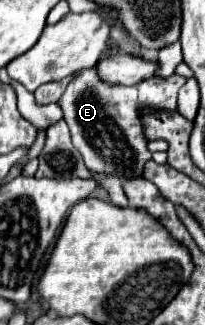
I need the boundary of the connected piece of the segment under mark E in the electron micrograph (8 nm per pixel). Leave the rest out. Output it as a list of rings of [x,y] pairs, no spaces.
[[[95,67],[73,73],[73,79],[59,99],[63,119],[71,129],[73,145],[85,159],[89,171],[97,175],[117,175],[121,179],[143,177],[143,165],[151,159],[147,141],[139,121],[139,109],[177,109],[177,91],[187,79],[179,75],[171,77],[149,77],[137,85],[105,85]]]

